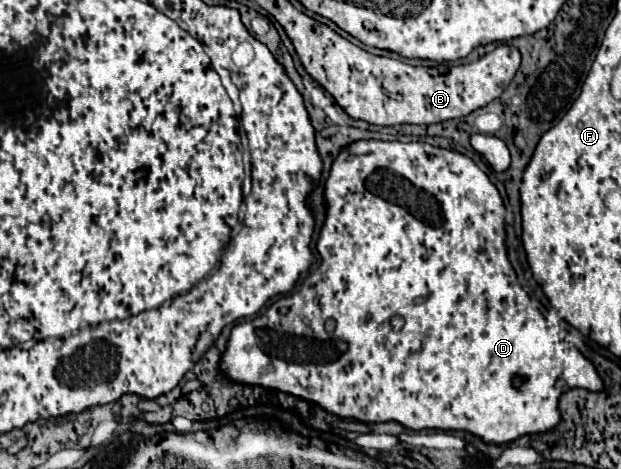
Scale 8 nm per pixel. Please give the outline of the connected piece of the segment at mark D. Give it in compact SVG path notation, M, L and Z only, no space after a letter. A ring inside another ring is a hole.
M360 140L344 148L334 160L330 178L326 180L324 196L328 202L328 216L326 216L326 222L320 230L320 238L316 244L322 256L322 264L304 280L304 284L300 286L296 294L276 300L262 316L236 324L228 340L228 348L220 362L220 368L234 382L252 384L252 386L260 384L266 388L290 392L304 400L316 402L324 410L336 416L342 416L342 418L354 418L360 422L394 420L410 430L424 430L424 428L438 428L438 430L450 430L450 432L460 430L460 432L470 432L490 444L506 444L524 434L552 430L560 422L558 398L564 386L586 388L592 392L598 392L604 388L592 362L586 360L574 344L570 344L570 334L573 334L574 330L565 329L560 325L557 325L556 330L556 326L548 324L542 312L530 304L528 294L518 284L516 272L512 270L508 256L506 256L502 198L496 186L490 182L490 178L468 156L452 152L452 150L436 148L426 142L402 144L402 142L382 142L382 140ZM330 318L336 322L332 332L326 330L326 322ZM514 376L524 378L518 388L512 384Z

